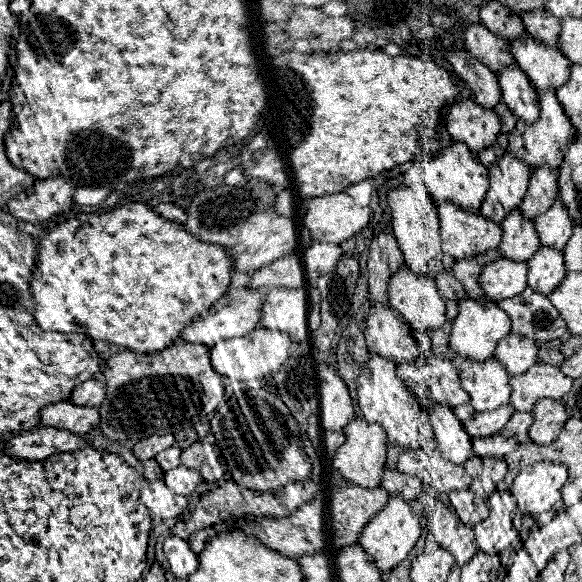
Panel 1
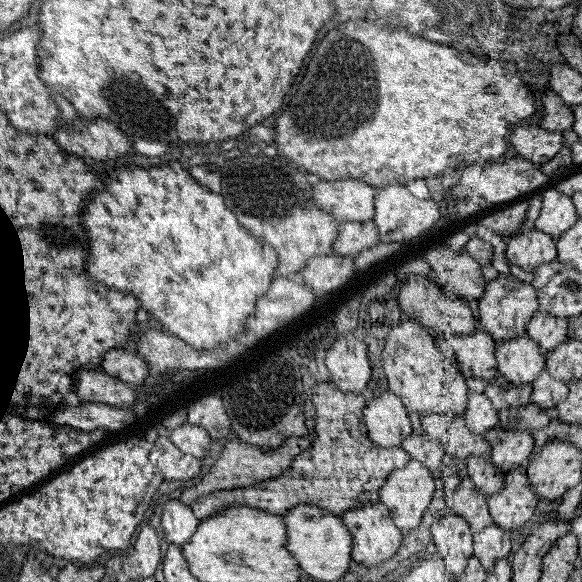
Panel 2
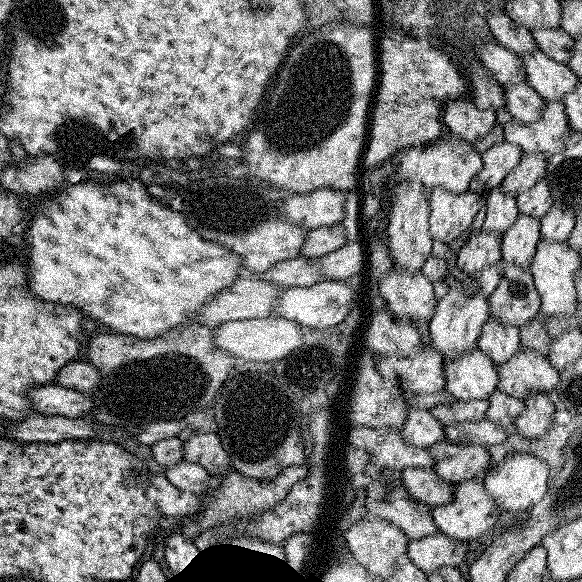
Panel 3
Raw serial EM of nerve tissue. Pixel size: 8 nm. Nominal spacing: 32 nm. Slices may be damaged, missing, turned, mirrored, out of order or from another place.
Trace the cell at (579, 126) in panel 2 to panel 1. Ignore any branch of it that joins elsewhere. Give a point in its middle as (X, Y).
(521, 97)

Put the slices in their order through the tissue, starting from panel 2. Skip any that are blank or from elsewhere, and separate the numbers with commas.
2, 3, 1

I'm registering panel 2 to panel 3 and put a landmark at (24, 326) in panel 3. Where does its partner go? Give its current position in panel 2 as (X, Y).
(74, 303)

